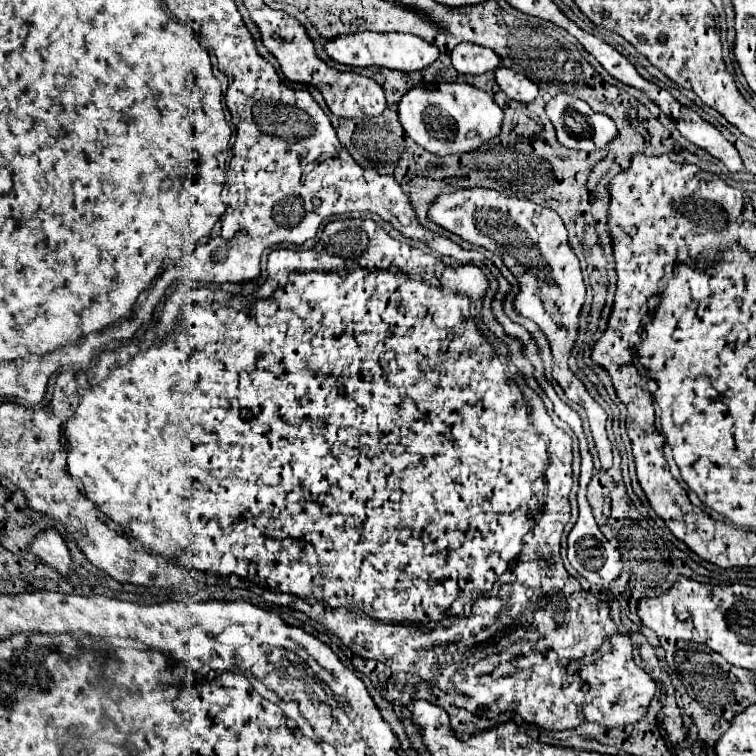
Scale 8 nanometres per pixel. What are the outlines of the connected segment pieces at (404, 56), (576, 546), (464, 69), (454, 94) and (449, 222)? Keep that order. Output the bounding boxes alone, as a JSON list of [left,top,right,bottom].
[[325,32,439,72],[533,372,621,588],[451,42,501,74],[397,84,503,154],[427,188,613,468]]

